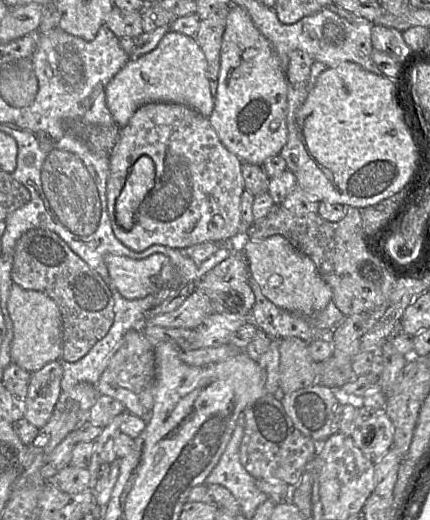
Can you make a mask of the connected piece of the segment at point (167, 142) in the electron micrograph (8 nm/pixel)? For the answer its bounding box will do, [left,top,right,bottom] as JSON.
[107,102,245,252]

